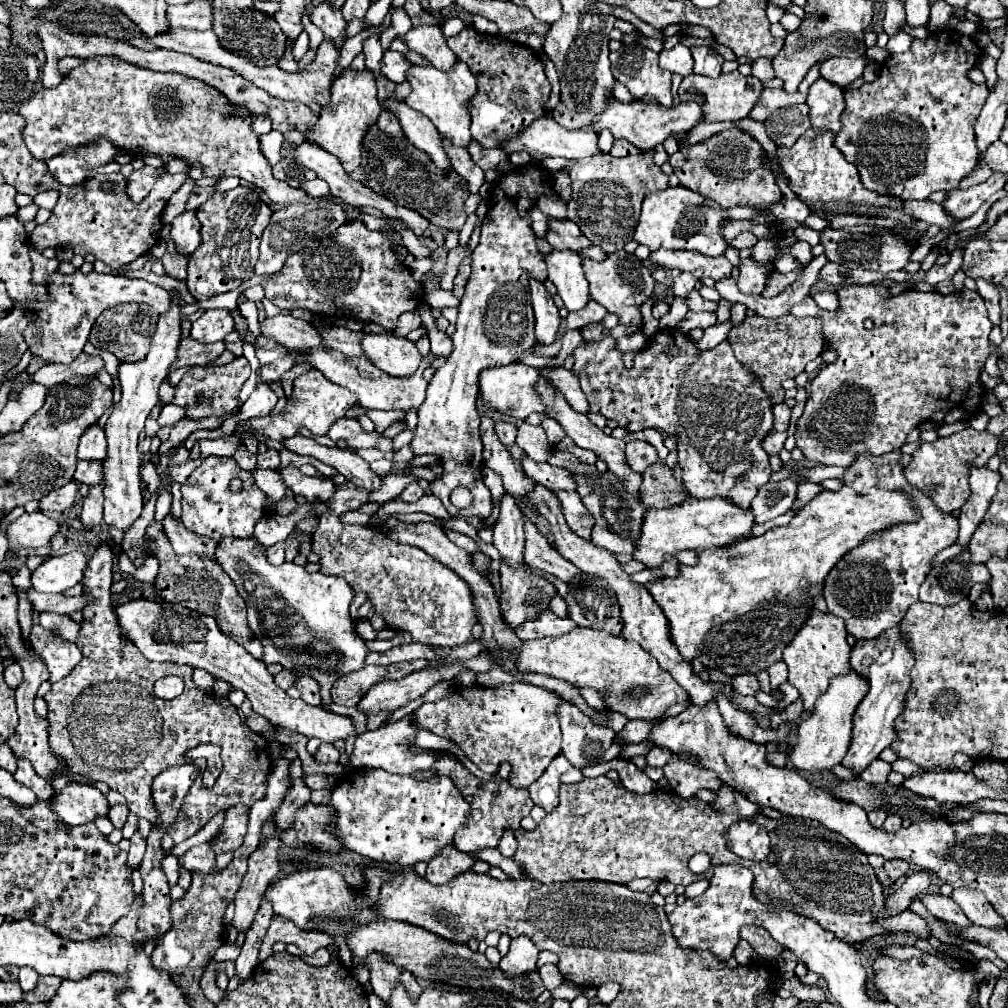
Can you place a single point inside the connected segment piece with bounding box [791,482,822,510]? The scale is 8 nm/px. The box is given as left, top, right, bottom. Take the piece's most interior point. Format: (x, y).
(807, 491)

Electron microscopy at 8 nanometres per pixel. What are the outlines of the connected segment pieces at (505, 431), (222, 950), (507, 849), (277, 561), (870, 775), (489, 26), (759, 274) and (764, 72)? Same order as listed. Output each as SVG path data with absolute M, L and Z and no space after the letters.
M498 420L498 422L496 422L496 434L498 434L500 442L508 446L508 444L512 444L512 442L516 440L516 424Z
M224 942L224 946L220 946L220 948L216 950L214 960L232 960L232 962L234 962L238 954L240 954L240 946L238 946L236 942L232 942L232 944Z
M508 830L508 832L502 836L502 840L500 840L500 844L498 844L498 850L500 850L504 856L514 856L516 848L518 848L518 844L516 844L516 832L514 832L514 830Z
M279 542L267 548L267 560L270 564L280 565L285 562L284 542Z
M874 760L872 764L870 764L870 768L866 768L862 774L860 774L860 778L864 780L864 782L868 782L868 784L886 784L886 776L890 774L890 764L888 762L884 762L884 760Z
M472 16L472 18L474 18L472 26L474 26L478 32L484 32L484 34L496 34L496 32L498 32L496 24L492 24L490 20L486 20L486 18L482 18L482 16Z
M744 260L740 262L740 276L738 276L738 288L744 294L760 294L766 286L766 278L772 270L772 264L766 266L758 266L754 264L754 260Z
M758 58L758 60L754 60L754 64L752 64L752 76L756 76L756 78L762 80L762 82L774 78L770 60L768 60L768 58Z

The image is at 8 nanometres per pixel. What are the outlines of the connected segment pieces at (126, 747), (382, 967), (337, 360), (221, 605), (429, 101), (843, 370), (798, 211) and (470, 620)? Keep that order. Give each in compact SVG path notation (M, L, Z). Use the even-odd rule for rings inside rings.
M100 542L96 552L92 554L88 568L84 572L84 594L92 598L94 602L88 604L88 608L82 610L84 614L84 624L80 630L80 636L76 640L76 646L82 650L84 658L82 662L70 672L60 682L52 684L52 690L44 696L48 702L48 722L50 722L50 748L54 754L62 756L68 762L68 774L80 774L90 780L100 780L106 782L112 790L118 790L124 794L130 812L134 812L138 818L146 818L152 824L156 822L156 810L152 802L152 780L158 772L162 772L168 766L174 764L184 764L190 762L186 752L194 746L200 744L218 744L222 748L223 770L217 778L212 788L206 788L202 783L202 774L205 769L205 760L193 760L192 763L199 768L199 775L194 781L194 786L190 788L188 796L184 798L184 806L180 808L180 820L172 826L172 836L174 842L184 842L192 834L196 834L216 812L228 810L230 806L236 804L246 804L252 806L258 798L264 796L266 784L268 784L268 774L272 768L272 758L270 758L270 748L268 740L256 732L252 732L246 724L242 724L236 708L226 702L218 704L216 698L210 694L202 692L194 682L192 682L192 670L188 666L164 662L156 664L144 658L144 654L120 636L120 624L116 624L116 614L110 608L110 586L112 586L112 564L114 564L114 550L110 544ZM176 674L184 680L184 692L176 696L174 700L160 700L154 696L152 688L154 682L162 676Z
M374 952L372 956L368 956L366 964L368 964L368 970L370 970L370 984L372 984L374 992L384 1002L388 1002L388 998L390 998L392 988L394 988L396 982L402 982L412 998L416 998L420 994L422 988L416 982L416 978L406 968L394 966L390 960L384 960L384 956L380 956L380 952L378 954Z
M314 348L306 360L314 368L318 368L334 384L344 386L350 392L356 392L356 396L358 396L358 400L360 400L360 404L364 408L408 412L408 410L418 410L420 404L426 400L426 386L428 386L428 382L424 380L422 372L430 366L434 357L435 355L433 353L424 357L418 368L418 372L410 376L410 378L394 378L394 376L388 376L386 372L380 372L378 368L374 368L374 364L370 360L346 358L342 352L336 352L336 350L330 350L330 348Z
M152 522L146 528L146 534L156 540L154 556L160 562L160 574L156 578L156 588L158 588L158 594L162 596L162 600L172 602L172 604L182 604L188 610L214 616L220 624L220 630L226 636L232 636L232 640L236 640L240 646L244 646L254 658L262 660L262 644L256 636L252 636L252 630L246 624L248 622L246 620L246 604L244 604L244 598L236 592L236 586L232 584L230 576L212 560L200 560L198 556L174 554L172 546L168 544L168 540L162 532L162 526L158 522Z
M460 60L450 72L440 72L432 66L414 66L408 72L408 82L412 84L412 94L406 98L406 104L428 116L438 132L444 134L454 146L468 148L468 144L472 142L468 102L474 100L474 94L478 92L476 78L472 76L470 68Z
M870 284L842 286L838 288L838 298L842 304L838 312L820 310L812 296L796 304L790 312L796 318L820 318L828 346L838 352L834 362L820 366L820 372L812 380L804 414L796 424L796 446L806 460L848 468L860 452L872 452L874 456L894 452L898 444L904 444L906 434L926 420L944 426L968 422L982 412L986 390L980 382L980 372L988 356L996 352L996 346L988 342L992 322L978 292L962 290L944 296L940 292L916 292L908 288L900 296L890 296L886 286ZM866 318L874 322L872 330L864 328Z
M782 198L780 202L776 202L776 206L770 208L770 216L774 216L776 220L796 220L798 224L804 224L808 214L810 214L810 208L798 198L796 200Z
M346 482L344 486L336 486L336 494L332 496L332 500L328 500L328 504L332 506L332 510L326 512L326 514L322 514L322 522L324 522L326 516L332 518L332 520L328 520L328 522L334 524L334 532L314 532L314 534L312 534L312 552L316 552L316 554L320 556L320 572L332 574L332 576L342 576L342 578L354 588L354 592L366 592L366 594L370 596L370 602L376 606L376 610L378 610L380 614L384 614L386 624L388 624L392 630L406 630L406 632L410 632L414 642L424 642L424 644L434 644L434 646L448 646L448 648L466 644L466 642L472 638L472 628L478 624L478 620L476 620L476 608L472 608L472 596L468 596L468 584L464 584L464 580L460 580L460 576L456 576L456 572L452 572L448 566L440 564L438 560L434 560L432 556L428 556L424 550L420 550L420 548L416 548L416 546L406 546L406 544L388 540L388 538L386 538L384 534L380 534L376 528L372 530L372 528L366 528L360 525L336 524L336 522L338 522L338 516L340 516L342 512L346 512L346 510L356 510L356 508L358 508L360 504L364 504L366 500L368 500L368 490L358 488L358 486L354 488L352 482Z

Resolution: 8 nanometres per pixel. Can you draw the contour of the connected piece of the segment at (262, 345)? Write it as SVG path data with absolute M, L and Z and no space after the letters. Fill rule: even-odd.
M260 334L256 338L256 356L260 360L260 364L268 364L272 360L278 360L284 356L284 346L276 344L276 340Z

